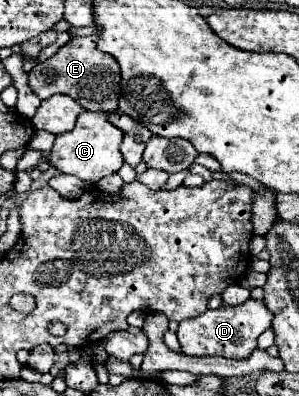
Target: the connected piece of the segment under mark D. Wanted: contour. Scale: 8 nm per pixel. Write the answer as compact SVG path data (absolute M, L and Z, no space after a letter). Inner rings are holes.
M246 300L240 306L220 306L216 310L206 310L198 318L182 320L178 326L178 342L182 354L188 356L224 356L224 358L248 358L256 346L258 336L268 330L272 324L272 312L264 306L262 300Z

